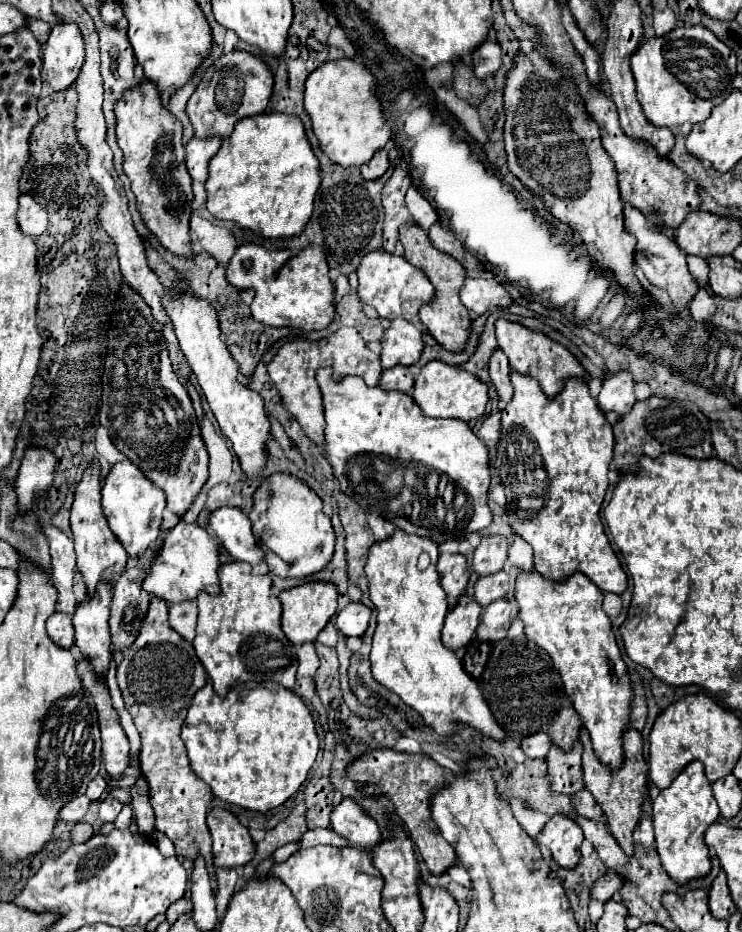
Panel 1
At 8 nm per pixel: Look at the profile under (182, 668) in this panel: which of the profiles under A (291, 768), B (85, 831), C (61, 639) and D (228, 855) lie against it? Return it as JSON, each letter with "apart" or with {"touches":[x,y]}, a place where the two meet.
{"A":{"touches":[184,744]},"B":"apart","C":"apart","D":{"touches":[211,839]}}

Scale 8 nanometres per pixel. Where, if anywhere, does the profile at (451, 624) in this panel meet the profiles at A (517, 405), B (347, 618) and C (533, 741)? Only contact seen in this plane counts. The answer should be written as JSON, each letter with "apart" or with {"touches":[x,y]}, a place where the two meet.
{"A":"apart","B":"apart","C":"apart"}

